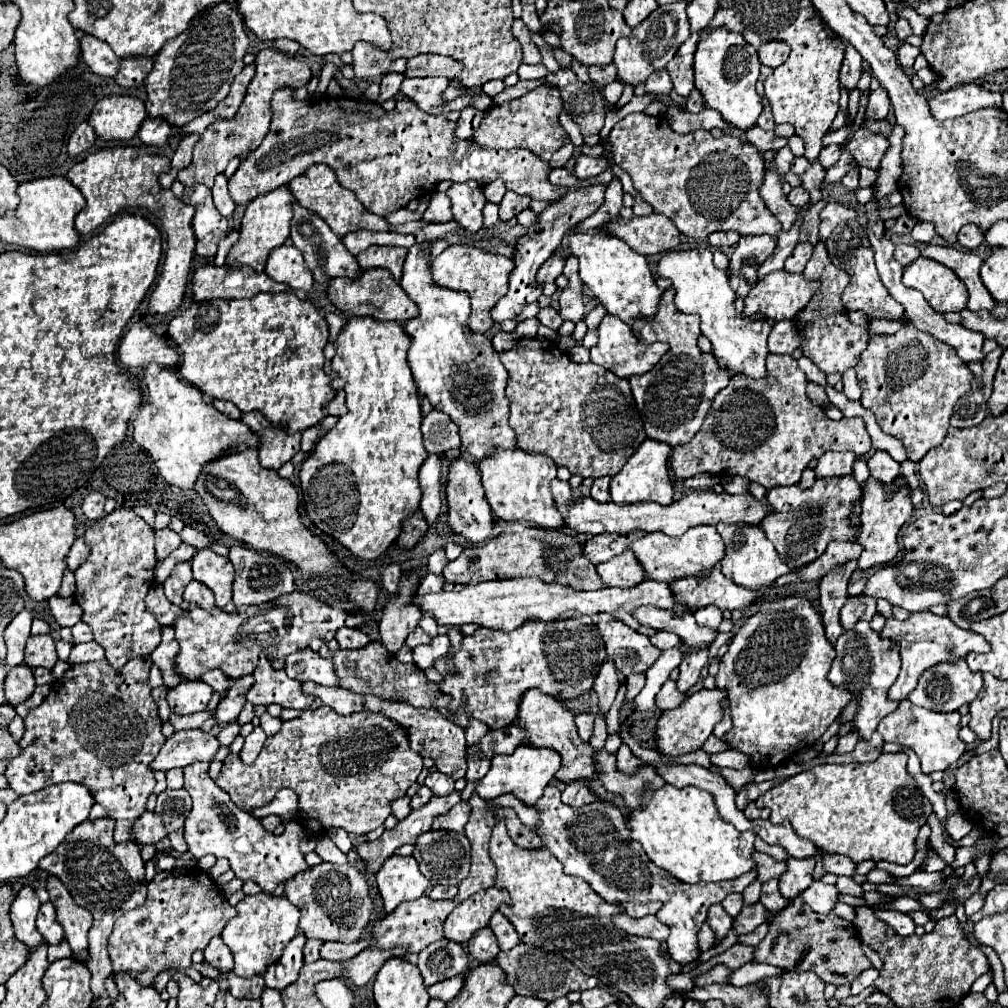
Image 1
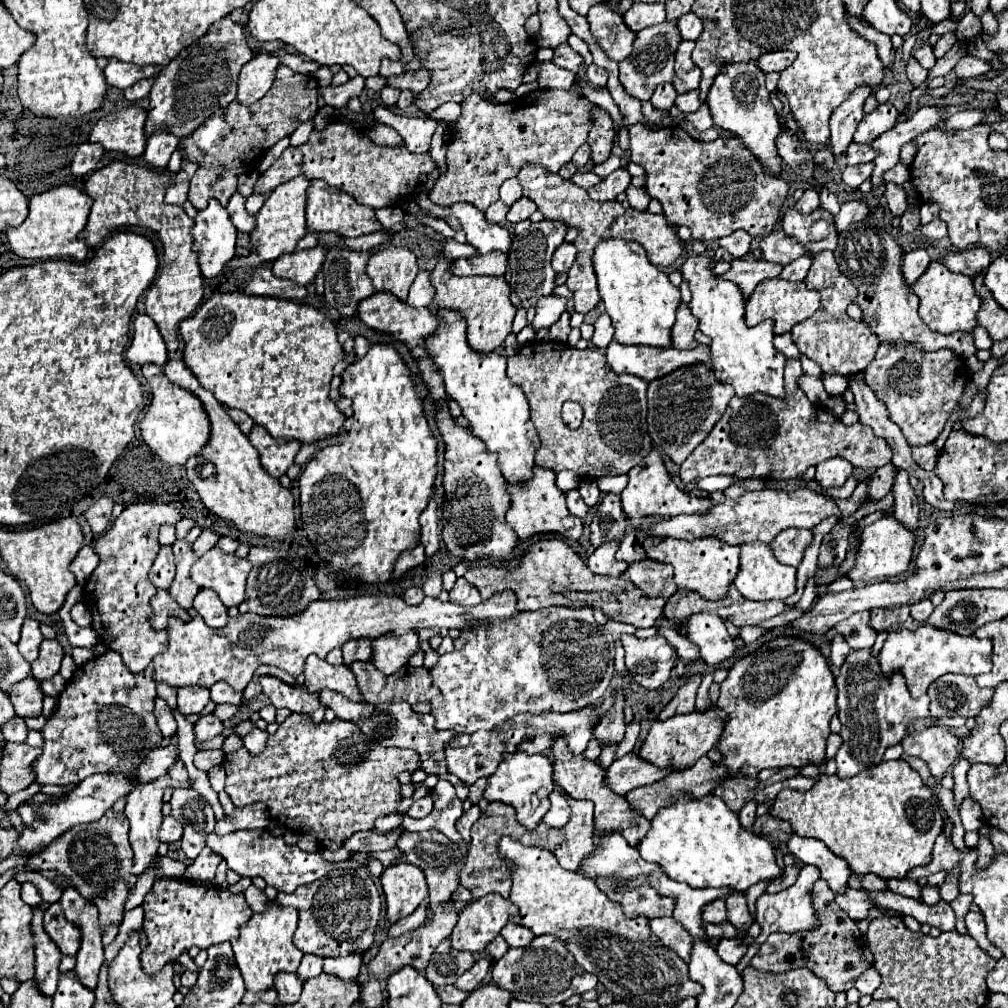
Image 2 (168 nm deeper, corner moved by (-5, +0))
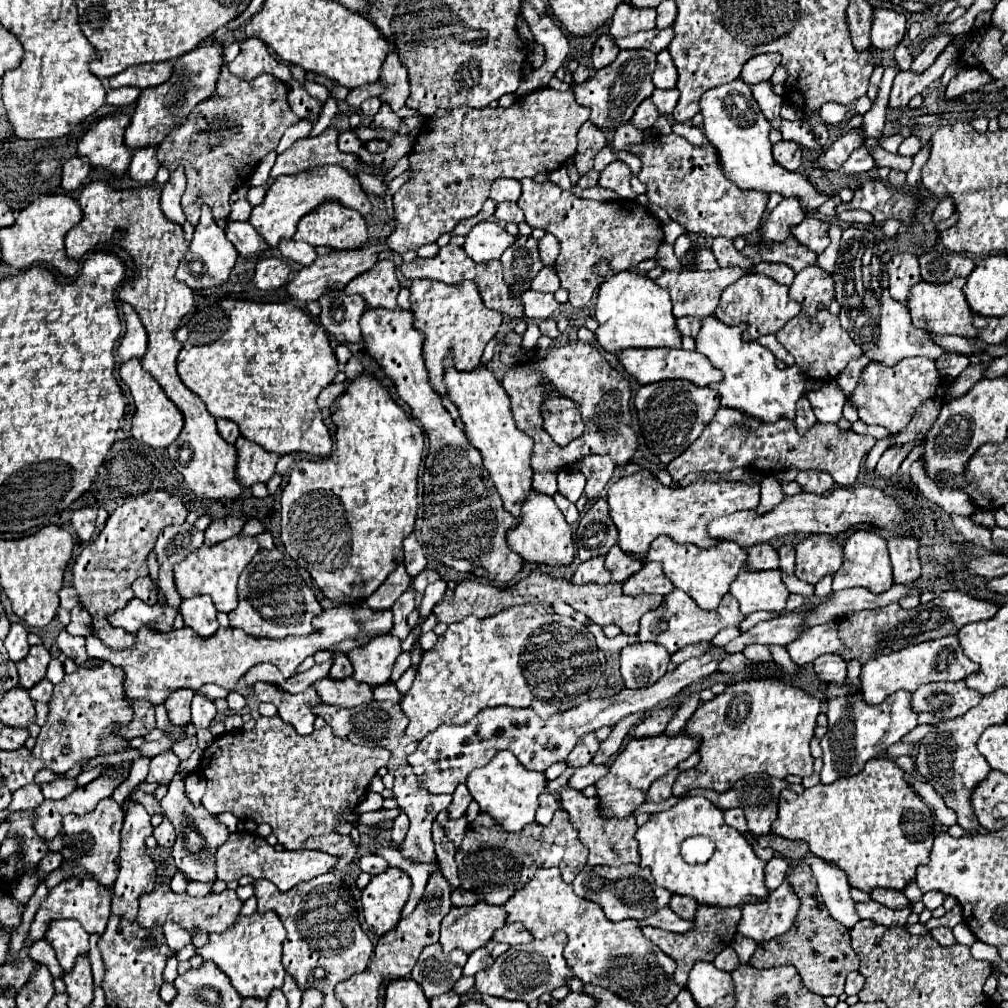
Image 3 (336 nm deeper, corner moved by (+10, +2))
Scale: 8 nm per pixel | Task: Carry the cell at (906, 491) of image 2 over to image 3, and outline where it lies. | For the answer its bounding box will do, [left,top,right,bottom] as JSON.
[887,533,921,585]

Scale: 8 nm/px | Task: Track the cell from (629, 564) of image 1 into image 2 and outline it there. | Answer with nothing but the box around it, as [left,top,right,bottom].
[622,559,678,599]

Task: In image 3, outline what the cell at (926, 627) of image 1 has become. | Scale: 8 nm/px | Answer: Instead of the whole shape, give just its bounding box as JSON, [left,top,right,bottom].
[861,637,977,705]

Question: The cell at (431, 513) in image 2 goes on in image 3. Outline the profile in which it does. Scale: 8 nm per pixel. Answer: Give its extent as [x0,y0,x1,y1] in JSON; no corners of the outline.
[403,533,425,577]

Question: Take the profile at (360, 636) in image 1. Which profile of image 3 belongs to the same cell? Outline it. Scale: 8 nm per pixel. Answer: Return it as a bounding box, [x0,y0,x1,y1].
[329,651,353,679]

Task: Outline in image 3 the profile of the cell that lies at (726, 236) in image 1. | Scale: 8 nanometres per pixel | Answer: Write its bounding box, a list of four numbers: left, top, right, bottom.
[711,237,753,269]

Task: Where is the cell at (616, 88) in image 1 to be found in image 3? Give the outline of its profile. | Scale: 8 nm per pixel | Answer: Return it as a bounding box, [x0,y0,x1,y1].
[613,123,645,151]

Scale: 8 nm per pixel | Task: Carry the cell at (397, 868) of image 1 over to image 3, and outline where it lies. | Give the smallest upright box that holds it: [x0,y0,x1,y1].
[361,867,409,935]

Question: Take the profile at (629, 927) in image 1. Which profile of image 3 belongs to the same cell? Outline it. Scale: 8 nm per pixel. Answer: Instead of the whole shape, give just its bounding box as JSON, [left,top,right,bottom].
[643,905,741,989]

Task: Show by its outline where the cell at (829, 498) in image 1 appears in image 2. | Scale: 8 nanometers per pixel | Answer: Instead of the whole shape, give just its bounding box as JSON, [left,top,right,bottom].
[770,529,812,567]

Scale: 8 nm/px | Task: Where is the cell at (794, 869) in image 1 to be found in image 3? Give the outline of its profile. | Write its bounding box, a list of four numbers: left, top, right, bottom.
[737,879,801,943]

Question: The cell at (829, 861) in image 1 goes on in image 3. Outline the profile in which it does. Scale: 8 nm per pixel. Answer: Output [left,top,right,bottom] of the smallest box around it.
[871,887,909,909]

